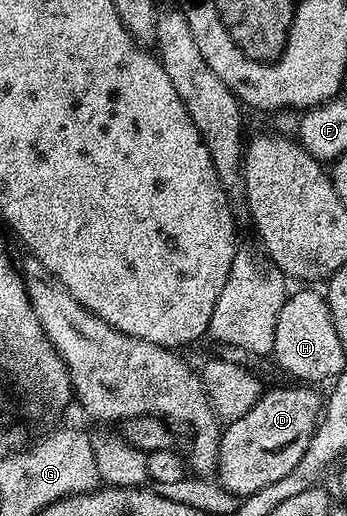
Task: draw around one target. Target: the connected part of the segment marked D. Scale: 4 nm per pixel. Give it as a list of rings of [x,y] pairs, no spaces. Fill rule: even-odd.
[[[295,386],[299,388],[275,388],[272,392],[264,391],[258,402],[249,410],[249,414],[241,414],[241,418],[230,421],[222,429],[219,437],[219,467],[217,483],[227,492],[240,498],[262,490],[265,486],[276,484],[297,462],[301,462],[301,454],[309,446],[315,429],[321,419],[324,401],[314,392],[311,386]]]

